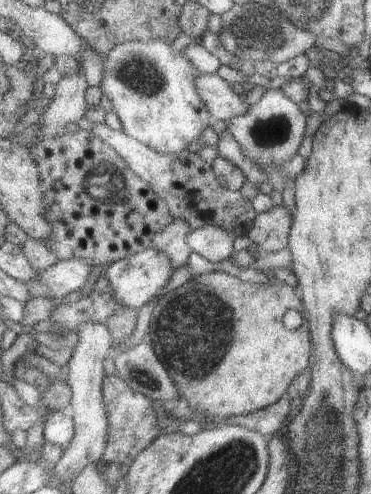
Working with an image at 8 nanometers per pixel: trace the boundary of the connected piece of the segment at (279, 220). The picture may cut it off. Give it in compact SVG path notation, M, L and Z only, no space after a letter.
M274 205L257 214L247 237L256 244L260 253L281 251L289 247L292 227L293 214L286 205Z

